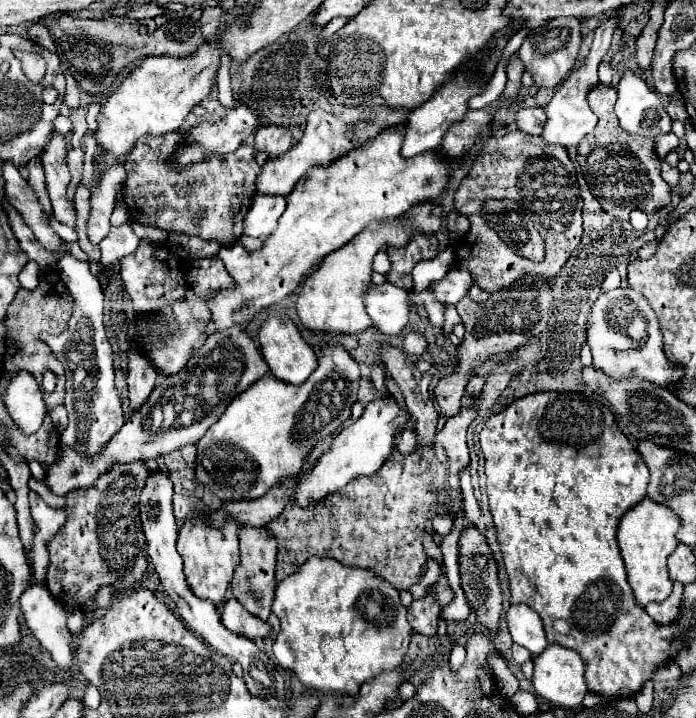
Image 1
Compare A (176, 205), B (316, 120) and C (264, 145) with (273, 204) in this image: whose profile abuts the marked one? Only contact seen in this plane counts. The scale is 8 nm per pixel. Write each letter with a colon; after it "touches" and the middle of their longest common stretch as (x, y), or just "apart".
A: touches (251, 200)
B: touches (270, 194)
C: apart

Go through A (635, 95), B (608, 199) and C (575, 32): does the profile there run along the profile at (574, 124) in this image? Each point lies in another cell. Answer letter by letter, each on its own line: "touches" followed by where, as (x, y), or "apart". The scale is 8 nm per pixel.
A: apart
B: touches (592, 111)
C: touches (565, 79)

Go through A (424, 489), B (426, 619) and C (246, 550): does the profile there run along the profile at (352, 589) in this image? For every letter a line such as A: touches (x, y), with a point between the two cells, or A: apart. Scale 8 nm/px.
A: touches (343, 564)
B: touches (409, 621)
C: touches (273, 598)

